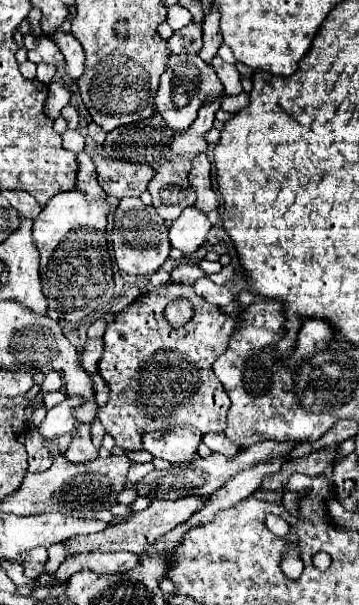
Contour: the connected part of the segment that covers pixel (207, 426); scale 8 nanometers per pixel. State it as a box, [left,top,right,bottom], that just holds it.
[98,282,242,450]

